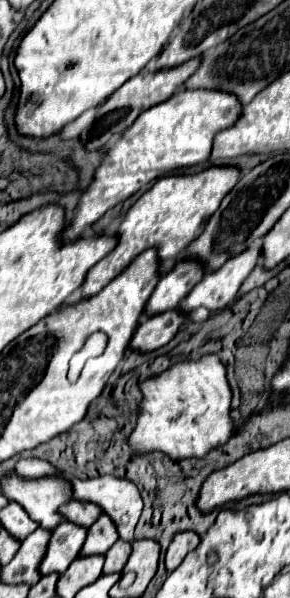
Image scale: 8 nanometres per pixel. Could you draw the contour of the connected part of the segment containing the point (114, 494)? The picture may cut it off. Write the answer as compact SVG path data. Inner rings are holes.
M67 476L73 488L73 498L97 504L109 518L113 518L119 538L133 542L133 530L143 510L143 500L137 486L115 476L97 476L77 480Z

